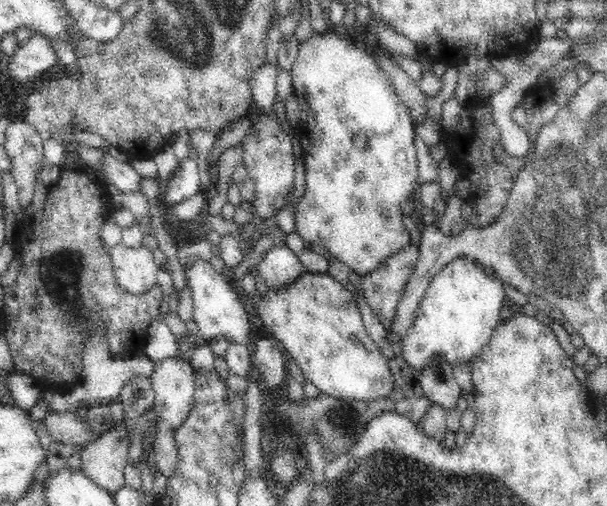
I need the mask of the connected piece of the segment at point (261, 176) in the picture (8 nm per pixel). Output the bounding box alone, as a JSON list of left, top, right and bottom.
[243,110,295,220]

